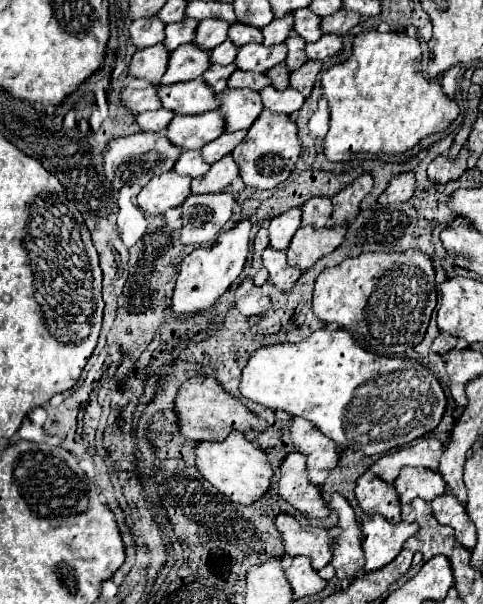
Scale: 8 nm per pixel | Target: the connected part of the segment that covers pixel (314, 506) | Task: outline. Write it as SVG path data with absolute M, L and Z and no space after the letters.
M288 453L282 459L278 495L294 505L306 519L328 515L328 507L320 497L320 487L312 485L306 477L306 461L302 461L300 453Z

